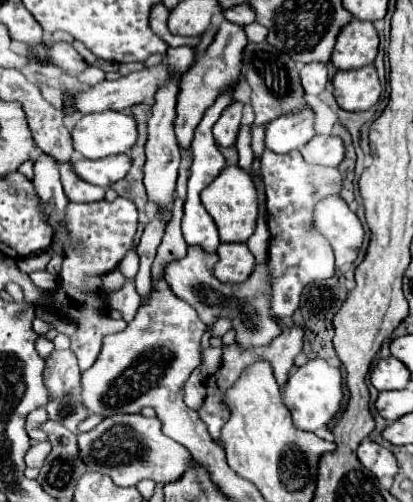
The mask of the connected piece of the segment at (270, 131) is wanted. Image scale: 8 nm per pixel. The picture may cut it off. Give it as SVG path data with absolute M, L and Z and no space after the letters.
M310 107L300 109L294 115L282 115L266 125L264 147L276 153L286 153L304 147L314 137L312 129L314 113Z

